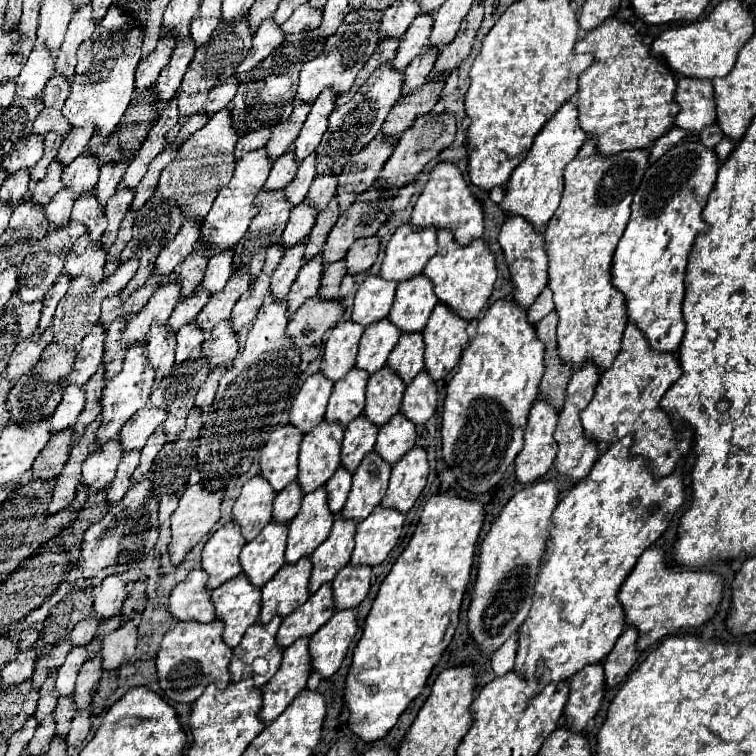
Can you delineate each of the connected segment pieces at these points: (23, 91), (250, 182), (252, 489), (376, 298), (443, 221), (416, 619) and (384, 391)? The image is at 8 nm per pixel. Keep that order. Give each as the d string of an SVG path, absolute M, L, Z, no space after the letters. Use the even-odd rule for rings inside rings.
M36 45L36 49L30 53L28 61L24 63L20 75L16 77L16 97L24 99L36 99L48 79L54 73L54 57L48 57L44 53L44 45Z
M258 149L256 153L248 153L242 159L236 161L234 177L232 181L220 189L210 213L204 217L200 225L200 239L198 243L204 243L204 255L214 257L216 253L224 253L236 247L236 243L244 237L250 225L252 213L256 213L256 197L260 189L264 187L264 181L270 171L270 161L264 157L264 149Z
M262 475L248 479L242 485L242 493L234 503L234 521L242 525L242 535L246 541L256 537L260 529L272 519L272 501L276 493Z
M368 275L356 291L352 321L366 327L372 321L384 319L394 301L396 285L398 285L396 281L382 279L380 275Z
M442 161L430 169L428 181L426 181L424 189L420 191L418 201L414 205L412 223L418 227L428 227L428 225L434 225L438 229L452 227L454 237L460 245L468 245L472 239L482 237L482 231L484 231L482 207L480 207L478 199L472 195L470 187L466 185L462 171L454 163Z
M436 493L432 495L422 511L422 517L416 525L412 539L406 549L386 575L380 585L380 591L372 603L372 609L366 617L362 639L354 649L354 659L346 677L346 703L350 709L350 729L366 743L382 739L398 721L400 713L408 703L420 695L426 685L426 679L444 649L450 645L452 635L458 627L458 615L462 599L470 581L476 541L480 537L482 525L486 519L484 505L478 499L468 499L460 495Z
M384 365L378 373L370 375L364 407L366 417L378 427L384 425L384 421L388 421L396 411L400 411L404 389L406 383L388 365Z

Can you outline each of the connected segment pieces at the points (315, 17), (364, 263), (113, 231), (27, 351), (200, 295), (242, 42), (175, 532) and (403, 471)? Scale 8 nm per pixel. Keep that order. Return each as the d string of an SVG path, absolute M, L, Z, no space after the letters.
M300 5L292 17L280 25L282 33L288 37L288 35L296 35L296 33L308 33L308 31L314 31L316 25L320 25L320 11L322 9L312 9L310 5Z
M368 237L368 239L356 241L348 249L348 253L344 257L344 261L346 261L346 273L348 275L356 275L356 273L362 273L362 271L370 269L372 263L376 261L378 249L380 249L378 237Z
M118 189L114 193L114 197L108 199L108 205L104 207L104 215L108 219L108 227L106 227L106 231L104 231L102 239L100 239L100 243L102 243L104 249L110 249L110 245L114 243L114 239L118 235L118 229L120 229L120 223L122 223L124 215L130 209L132 197L134 197L132 189Z
M50 329L44 335L40 335L40 337L34 335L30 339L26 339L26 341L20 341L20 345L16 345L14 351L8 357L8 367L4 371L4 377L8 381L12 381L12 383L18 381L24 373L28 373L36 365L42 349L50 341L52 341L52 331Z
M198 287L188 299L184 299L176 305L176 309L172 311L172 315L168 319L168 329L178 331L180 327L192 323L196 319L196 315L202 311L202 307L208 303L208 299L210 299L210 293L206 289Z
M246 17L238 23L226 23L226 21L220 21L220 25L216 27L214 35L210 37L208 45L204 45L204 49L196 49L196 55L192 59L192 63L188 65L188 71L182 79L182 89L178 91L176 99L178 99L178 109L180 109L180 115L194 115L194 113L200 113L202 107L204 107L204 101L206 101L206 95L212 87L220 85L224 79L232 77L234 71L236 71L236 65L240 65L240 61L248 55L248 49L252 45L252 29L246 21Z
M202 485L188 487L178 509L172 513L172 539L168 543L168 555L174 565L180 565L188 551L212 531L214 523L220 519L222 491L208 493Z
M412 447L394 467L388 491L382 499L384 507L394 507L402 513L406 513L422 489L426 487L428 477L428 457L422 447Z

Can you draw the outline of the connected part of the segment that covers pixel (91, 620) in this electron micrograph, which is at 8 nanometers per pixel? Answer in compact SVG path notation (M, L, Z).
M90 615L90 617L82 619L80 623L76 623L72 633L70 633L72 647L88 645L94 639L94 635L96 635L96 627L98 627L98 617L96 615Z

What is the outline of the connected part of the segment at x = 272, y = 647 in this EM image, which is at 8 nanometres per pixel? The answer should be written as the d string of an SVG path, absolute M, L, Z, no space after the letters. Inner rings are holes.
M276 615L266 625L254 623L252 627L248 627L248 631L244 633L240 645L234 649L234 657L230 661L232 683L242 681L248 675L252 675L256 685L262 687L278 671L280 661L282 661L282 647L276 641L276 633L280 629L280 623L282 623L282 617ZM256 657L264 657L268 661L268 665L270 665L270 669L268 669L268 673L264 677L256 677L252 673L252 661Z

